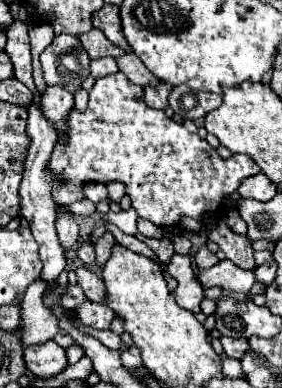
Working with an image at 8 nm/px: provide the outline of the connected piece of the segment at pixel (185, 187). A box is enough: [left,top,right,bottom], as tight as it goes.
[46,73,260,227]

